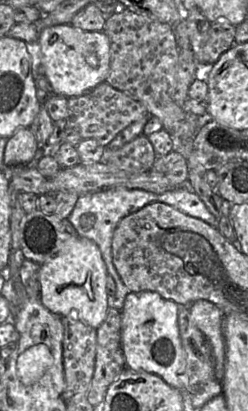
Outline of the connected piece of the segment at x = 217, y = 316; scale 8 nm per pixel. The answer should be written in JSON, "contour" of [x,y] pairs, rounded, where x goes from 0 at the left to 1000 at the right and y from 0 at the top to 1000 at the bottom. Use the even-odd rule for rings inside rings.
{"contour":[[[831,730],[774,737],[762,752],[786,793],[823,813],[851,839],[867,915],[895,932],[911,859],[899,815],[903,762],[863,737]]]}

